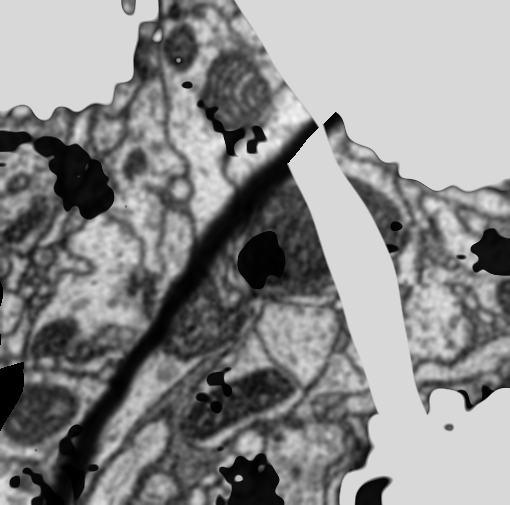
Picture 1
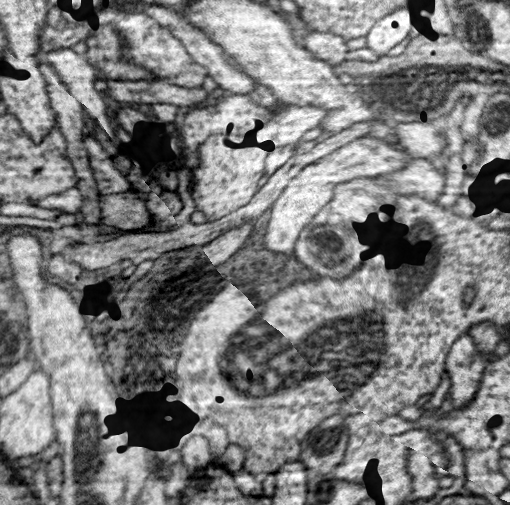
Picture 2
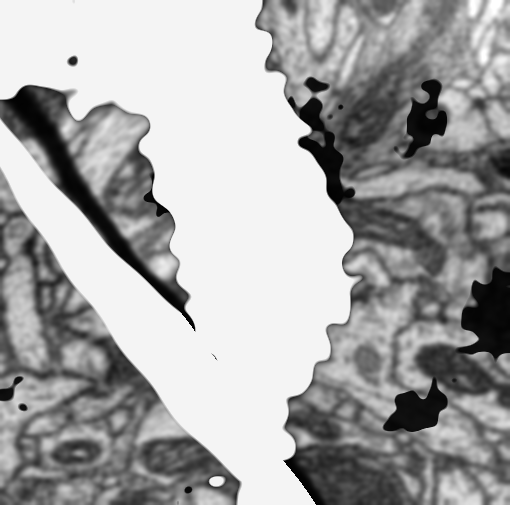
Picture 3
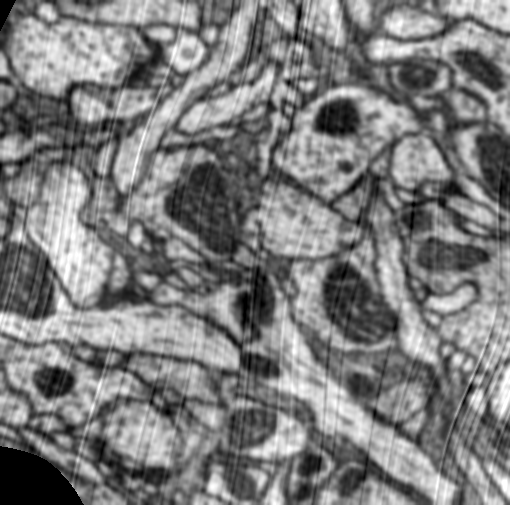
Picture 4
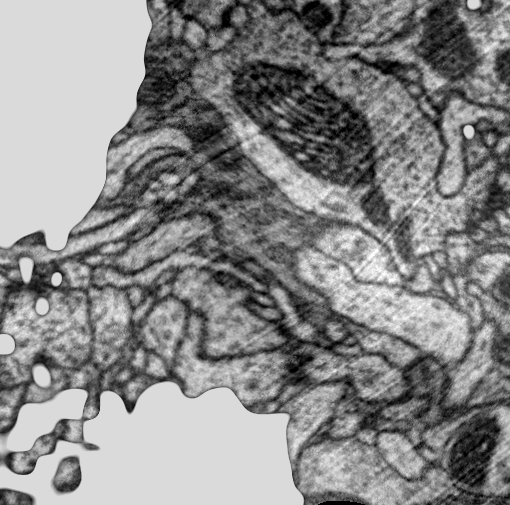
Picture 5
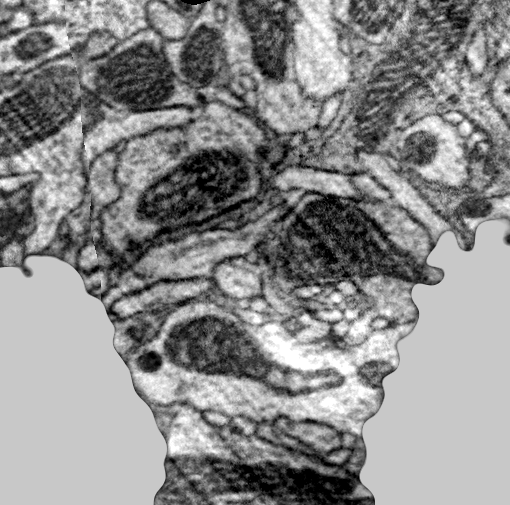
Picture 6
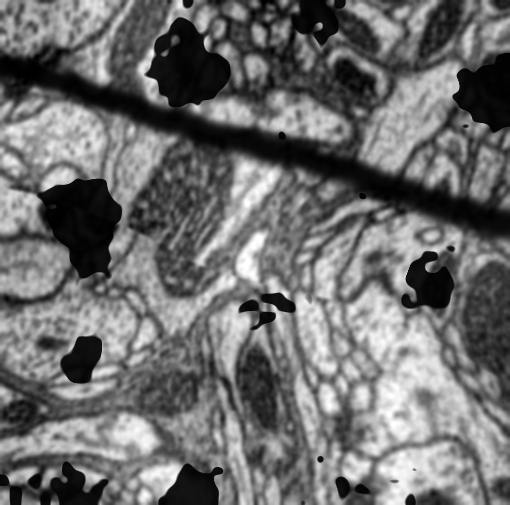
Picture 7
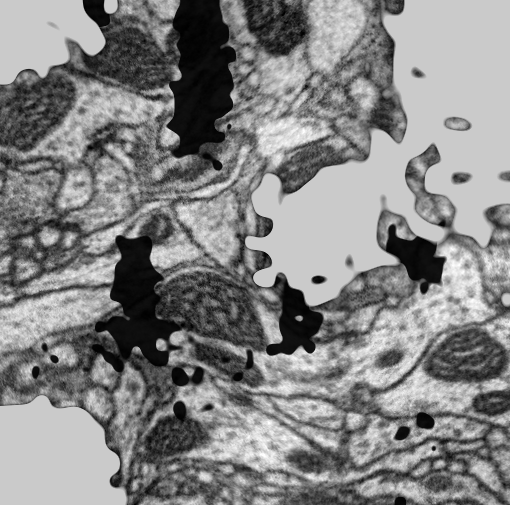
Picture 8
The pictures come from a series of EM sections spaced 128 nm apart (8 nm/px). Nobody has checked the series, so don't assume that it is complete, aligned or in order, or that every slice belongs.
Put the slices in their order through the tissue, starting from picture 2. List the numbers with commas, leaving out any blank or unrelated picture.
2, 5, 7, 3, 6, 8, 1, 4

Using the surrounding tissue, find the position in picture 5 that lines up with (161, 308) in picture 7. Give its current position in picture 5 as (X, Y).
(226, 62)

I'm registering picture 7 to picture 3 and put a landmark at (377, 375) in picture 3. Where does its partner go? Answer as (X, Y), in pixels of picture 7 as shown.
(446, 412)

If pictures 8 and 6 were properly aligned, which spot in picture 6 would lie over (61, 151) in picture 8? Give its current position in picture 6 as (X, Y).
(50, 155)

